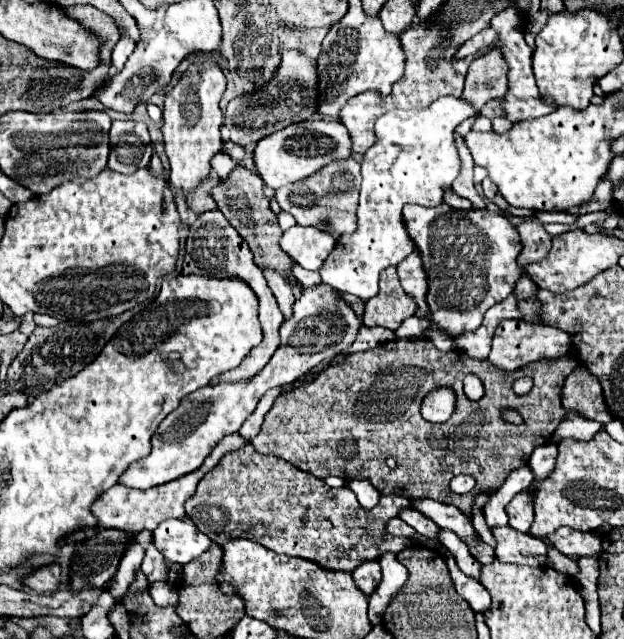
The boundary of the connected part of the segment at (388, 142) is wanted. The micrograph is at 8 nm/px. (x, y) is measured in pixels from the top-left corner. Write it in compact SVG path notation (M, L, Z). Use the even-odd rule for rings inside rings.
M442 96L442 100L424 110L392 110L378 118L374 126L376 144L366 150L362 160L358 228L352 236L342 236L336 242L326 264L320 268L322 282L366 302L378 294L380 270L416 252L416 244L402 220L402 206L438 206L444 202L444 192L460 172L454 130L472 114L474 110L462 98Z

